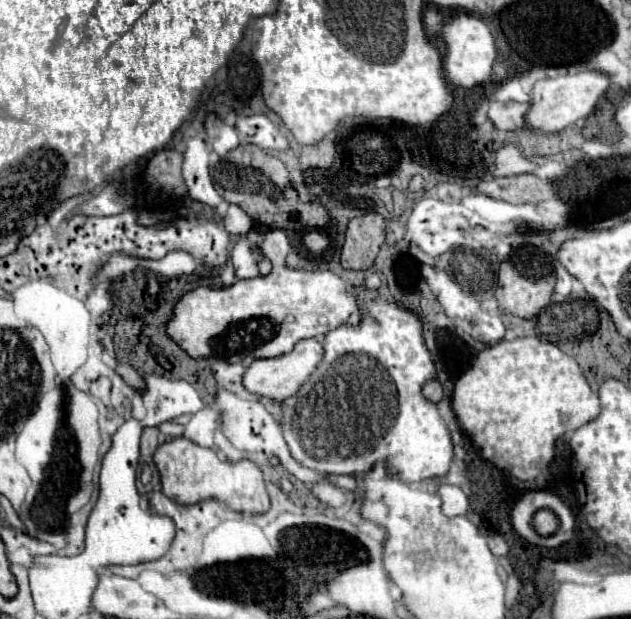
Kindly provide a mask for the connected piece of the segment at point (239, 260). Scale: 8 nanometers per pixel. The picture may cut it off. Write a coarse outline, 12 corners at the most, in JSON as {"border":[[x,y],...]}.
{"border":[[251,230],[231,250],[237,278],[255,278],[265,234]]}

